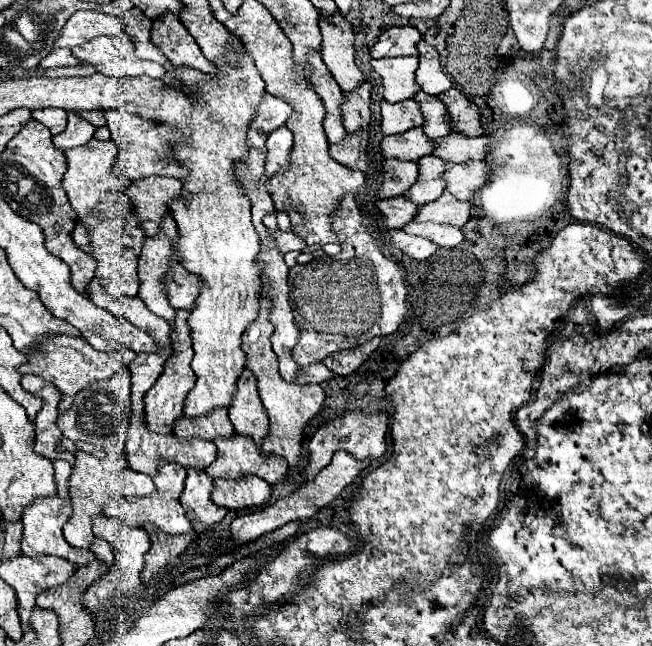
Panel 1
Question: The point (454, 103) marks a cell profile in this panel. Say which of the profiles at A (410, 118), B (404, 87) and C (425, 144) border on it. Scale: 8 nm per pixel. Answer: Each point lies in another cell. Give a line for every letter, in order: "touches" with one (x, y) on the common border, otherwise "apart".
A: apart
B: apart
C: apart

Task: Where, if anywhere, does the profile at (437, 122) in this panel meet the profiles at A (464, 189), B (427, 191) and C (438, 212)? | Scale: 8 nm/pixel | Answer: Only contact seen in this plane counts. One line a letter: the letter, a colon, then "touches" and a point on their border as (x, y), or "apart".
A: apart
B: apart
C: apart

